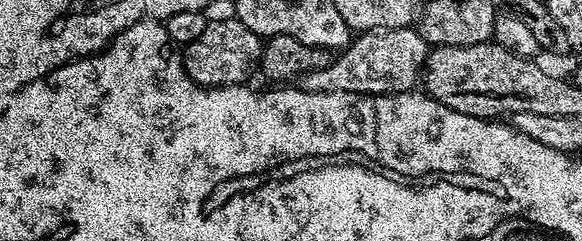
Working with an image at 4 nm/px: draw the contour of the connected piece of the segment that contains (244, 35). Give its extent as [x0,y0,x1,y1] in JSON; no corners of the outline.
[182,16,265,86]

